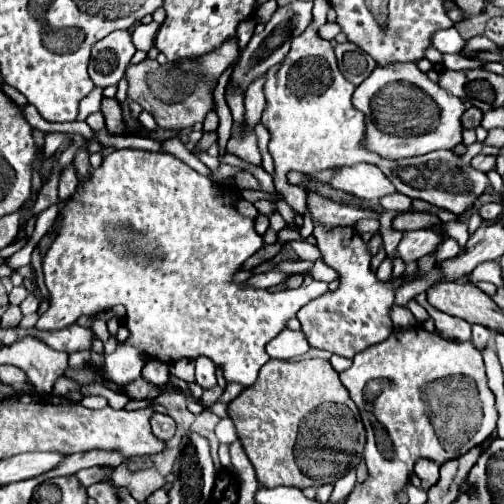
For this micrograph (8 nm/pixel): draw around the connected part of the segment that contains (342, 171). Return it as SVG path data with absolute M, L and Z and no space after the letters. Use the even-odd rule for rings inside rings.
M353 164L339 168L329 184L345 194L367 202L377 202L383 196L395 192L389 178L373 164Z

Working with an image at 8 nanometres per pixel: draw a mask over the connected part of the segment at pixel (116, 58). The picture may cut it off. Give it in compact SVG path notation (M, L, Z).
M117 30L107 38L99 40L93 46L89 60L89 76L93 84L101 88L117 86L133 54L135 54L135 46L131 42L129 30Z

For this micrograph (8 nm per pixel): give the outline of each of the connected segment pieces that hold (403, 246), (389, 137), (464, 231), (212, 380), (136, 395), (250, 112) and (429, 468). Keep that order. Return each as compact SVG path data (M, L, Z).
M421 228L413 232L403 232L403 238L399 242L399 258L403 262L417 262L419 258L435 252L439 244L443 242L441 232L433 228Z
M391 64L385 68L377 66L371 76L357 86L353 106L365 114L365 146L391 160L421 156L441 148L455 148L463 140L463 100L451 96L437 82L429 80L429 76L415 64Z
M452 220L450 222L444 223L444 227L442 228L447 231L449 237L457 240L461 250L463 250L469 238L467 224L458 222L457 220Z
M205 356L197 358L195 364L197 364L197 366L195 366L195 382L197 382L203 390L213 388L213 386L217 384L217 378L215 378L215 364L213 364L209 358L205 358Z
M137 378L131 384L123 386L123 394L127 394L131 400L153 400L163 394L163 390L145 378Z
M265 74L255 78L245 92L245 130L253 130L253 126L261 120L261 112L265 108L263 84L265 84Z
M419 460L415 464L415 470L413 472L417 474L417 478L421 482L427 482L431 486L439 480L439 464L437 462L431 462L431 460Z

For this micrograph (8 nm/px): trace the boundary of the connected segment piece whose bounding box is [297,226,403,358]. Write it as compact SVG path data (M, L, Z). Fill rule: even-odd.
M317 226L313 236L317 238L317 248L323 254L325 264L339 274L339 288L327 290L327 294L305 304L297 312L297 318L301 320L301 328L313 348L353 358L365 348L383 342L391 334L393 322L389 318L389 310L393 306L395 290L403 284L403 280L399 278L391 284L375 278L375 272L369 268L371 256L367 252L367 244L353 228L321 230L321 226Z

